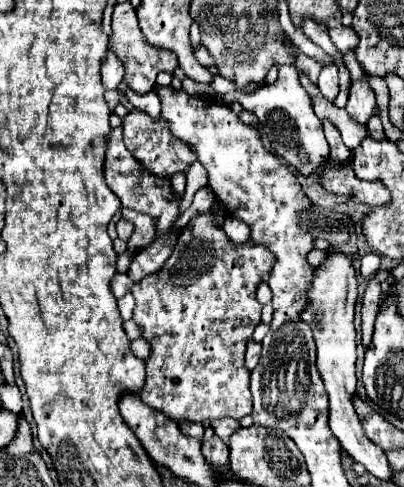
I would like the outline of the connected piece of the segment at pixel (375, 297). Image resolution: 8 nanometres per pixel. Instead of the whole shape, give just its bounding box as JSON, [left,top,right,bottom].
[361,280,383,346]

